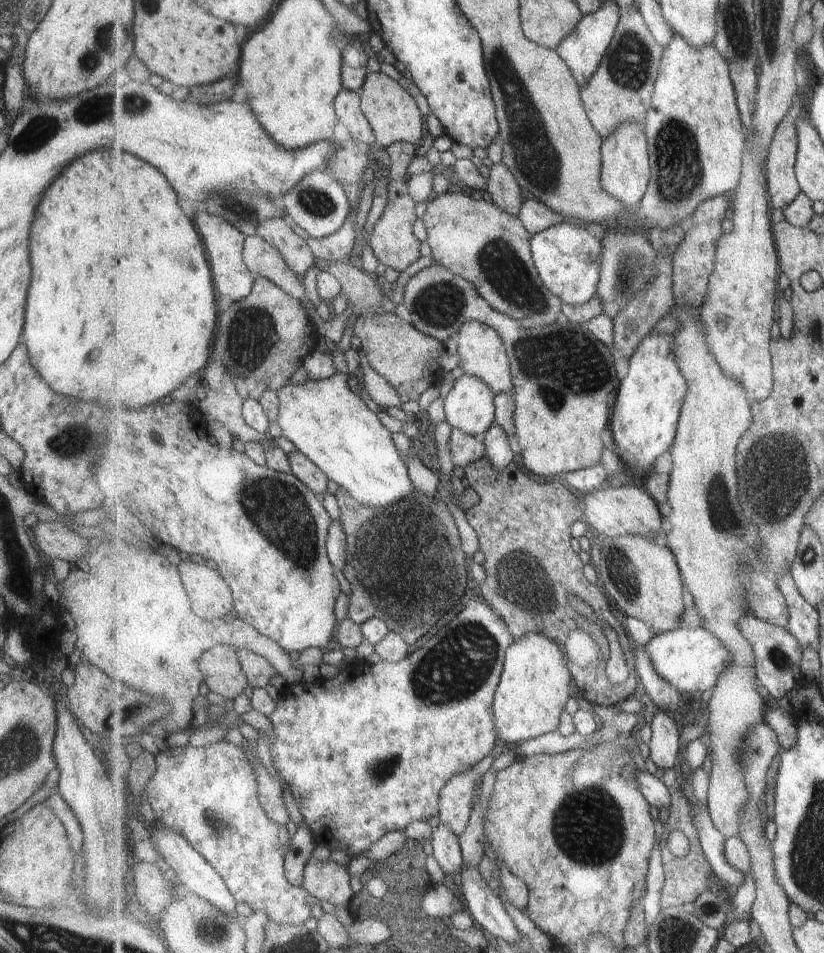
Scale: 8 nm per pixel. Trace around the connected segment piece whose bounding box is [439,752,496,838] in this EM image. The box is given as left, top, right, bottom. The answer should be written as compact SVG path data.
M492 752L473 771L456 776L446 784L441 796L440 822L459 838L468 827L474 796L474 784L495 762Z

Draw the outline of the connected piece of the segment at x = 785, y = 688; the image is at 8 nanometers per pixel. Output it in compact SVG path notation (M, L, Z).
M747 616L742 619L740 629L746 636L746 639L754 646L756 656L756 672L758 682L765 686L770 694L779 700L789 694L801 682L803 675L801 674L801 660L803 660L803 647L796 640L786 627L780 627L758 619L757 617Z

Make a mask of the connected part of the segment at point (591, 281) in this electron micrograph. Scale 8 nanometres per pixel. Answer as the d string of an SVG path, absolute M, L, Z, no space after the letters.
M561 223L532 235L530 241L536 267L551 292L564 303L572 305L587 304L596 297L602 257L602 246L598 237L582 225Z

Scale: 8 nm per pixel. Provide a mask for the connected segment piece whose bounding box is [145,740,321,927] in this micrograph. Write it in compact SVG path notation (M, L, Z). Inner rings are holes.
M221 740L205 747L187 744L161 751L156 755L155 772L146 787L145 804L154 820L175 826L175 830L189 840L191 846L223 877L236 900L246 902L249 912L267 911L273 921L301 927L309 920L315 904L320 905L317 897L306 888L291 884L286 875L286 854L292 838L285 825L267 816L259 798L258 774L241 746Z

